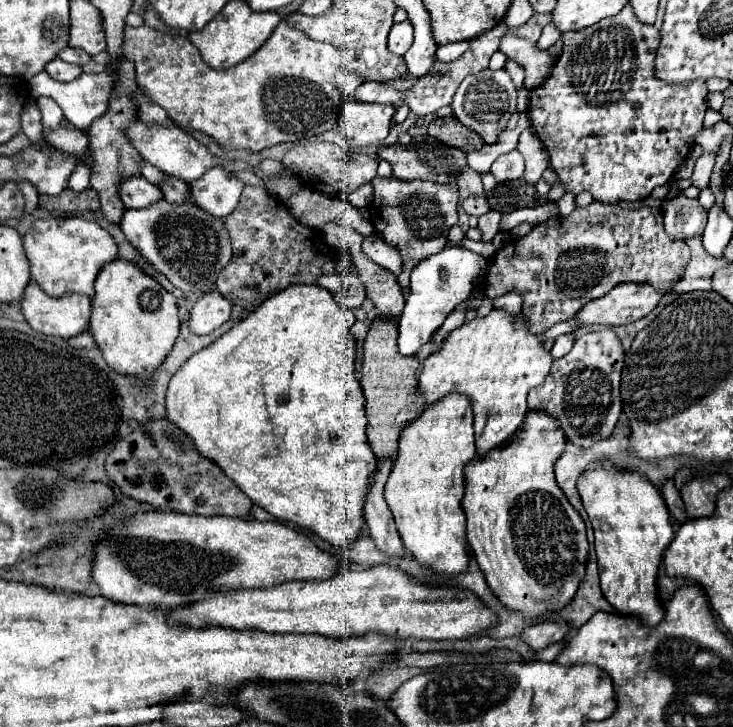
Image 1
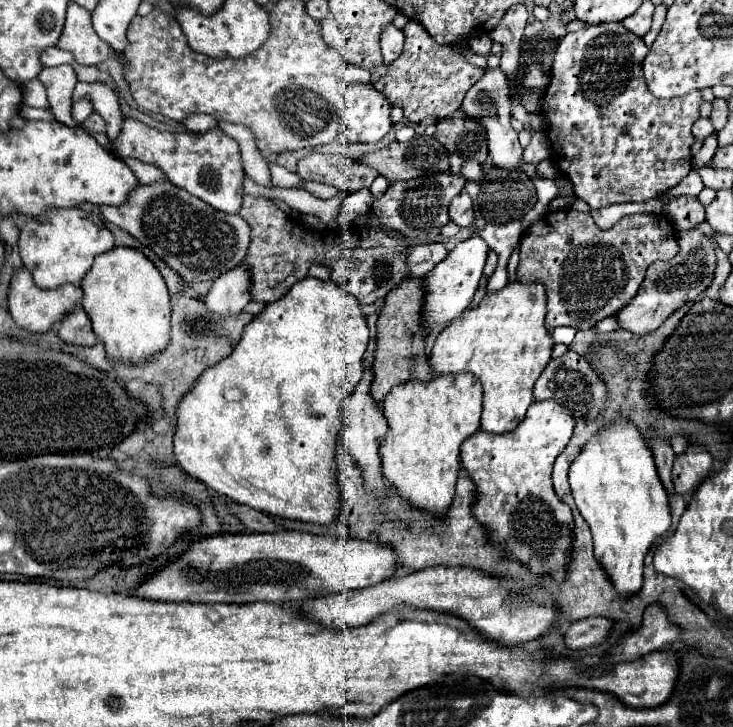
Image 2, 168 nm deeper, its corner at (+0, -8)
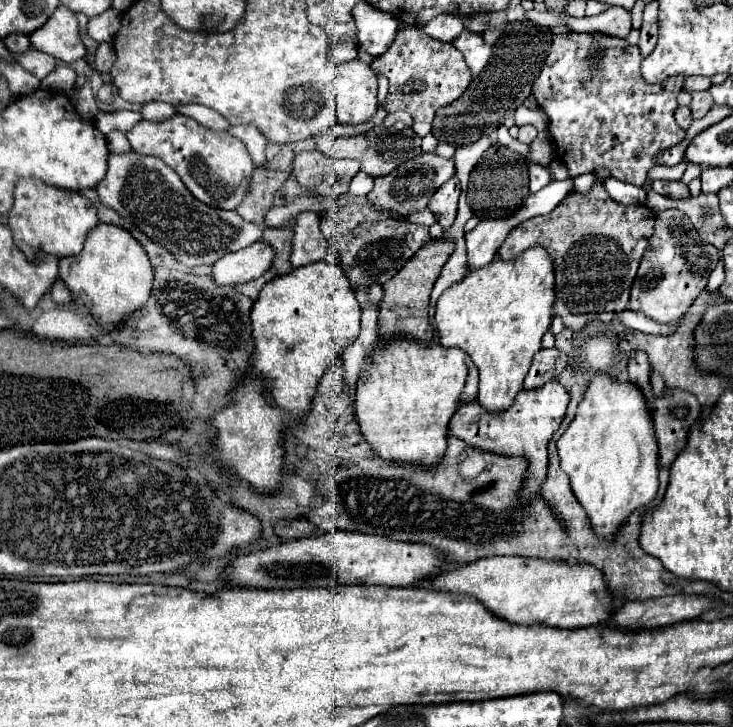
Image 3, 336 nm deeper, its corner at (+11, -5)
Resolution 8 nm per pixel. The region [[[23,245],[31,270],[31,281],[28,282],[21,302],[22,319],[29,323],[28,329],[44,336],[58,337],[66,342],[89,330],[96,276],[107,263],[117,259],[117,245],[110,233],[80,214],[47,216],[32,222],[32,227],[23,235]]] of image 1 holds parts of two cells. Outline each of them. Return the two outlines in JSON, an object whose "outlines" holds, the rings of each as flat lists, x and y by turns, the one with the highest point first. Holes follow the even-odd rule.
{"outlines":[[[80,214,36,219,23,235,23,245,30,262,31,280,55,298,77,294,93,300,96,276,107,263,117,259,118,253,110,233]],[[36,281,28,282,27,291,21,302,23,321,29,323,28,329,44,336,58,337,68,342,90,328,92,315,92,300,89,297,71,294,65,297,50,297,46,295]]]}

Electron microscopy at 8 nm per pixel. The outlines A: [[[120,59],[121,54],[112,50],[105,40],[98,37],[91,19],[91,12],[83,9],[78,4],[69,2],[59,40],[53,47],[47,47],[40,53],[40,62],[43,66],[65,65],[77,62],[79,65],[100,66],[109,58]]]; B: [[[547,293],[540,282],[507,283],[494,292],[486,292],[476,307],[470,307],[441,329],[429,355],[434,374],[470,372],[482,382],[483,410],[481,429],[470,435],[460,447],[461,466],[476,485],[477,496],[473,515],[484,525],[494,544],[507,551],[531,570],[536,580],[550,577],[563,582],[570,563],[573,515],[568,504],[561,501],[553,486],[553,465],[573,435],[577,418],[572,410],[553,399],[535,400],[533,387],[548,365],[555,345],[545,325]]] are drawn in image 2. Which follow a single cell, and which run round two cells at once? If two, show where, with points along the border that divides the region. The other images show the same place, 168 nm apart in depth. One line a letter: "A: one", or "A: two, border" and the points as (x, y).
A: two, border (54, 46), (69, 52), (75, 61)
B: two, border (535, 400), (512, 430), (495, 433), (481, 429)

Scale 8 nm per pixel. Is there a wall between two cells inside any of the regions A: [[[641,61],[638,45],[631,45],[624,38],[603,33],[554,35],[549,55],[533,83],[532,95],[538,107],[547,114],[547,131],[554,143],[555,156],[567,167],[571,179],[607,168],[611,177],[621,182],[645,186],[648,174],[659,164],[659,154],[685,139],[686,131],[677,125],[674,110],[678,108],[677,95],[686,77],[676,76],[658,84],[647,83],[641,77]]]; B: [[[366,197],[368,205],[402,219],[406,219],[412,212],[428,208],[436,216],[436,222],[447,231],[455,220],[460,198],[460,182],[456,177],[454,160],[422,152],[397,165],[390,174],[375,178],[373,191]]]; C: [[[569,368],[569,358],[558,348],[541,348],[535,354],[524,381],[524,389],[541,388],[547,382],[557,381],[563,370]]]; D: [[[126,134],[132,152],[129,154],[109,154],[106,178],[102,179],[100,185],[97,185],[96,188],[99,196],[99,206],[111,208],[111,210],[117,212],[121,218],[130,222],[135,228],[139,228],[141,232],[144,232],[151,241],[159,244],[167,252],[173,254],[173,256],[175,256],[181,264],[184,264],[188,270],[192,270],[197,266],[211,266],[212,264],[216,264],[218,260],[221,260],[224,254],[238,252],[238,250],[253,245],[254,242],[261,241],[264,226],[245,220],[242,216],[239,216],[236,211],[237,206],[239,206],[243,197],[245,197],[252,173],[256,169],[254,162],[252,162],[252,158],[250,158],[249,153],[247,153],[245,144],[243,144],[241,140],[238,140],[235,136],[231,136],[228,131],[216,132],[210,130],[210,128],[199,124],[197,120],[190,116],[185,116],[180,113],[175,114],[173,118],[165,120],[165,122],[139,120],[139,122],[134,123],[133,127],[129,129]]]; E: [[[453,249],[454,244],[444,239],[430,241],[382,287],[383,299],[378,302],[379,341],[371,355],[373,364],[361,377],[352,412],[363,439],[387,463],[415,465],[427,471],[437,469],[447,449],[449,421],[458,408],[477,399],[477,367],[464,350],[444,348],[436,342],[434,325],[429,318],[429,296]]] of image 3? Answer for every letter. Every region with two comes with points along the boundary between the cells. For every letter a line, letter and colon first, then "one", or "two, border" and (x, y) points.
A: one
B: two, border (455, 177), (452, 176), (429, 199), (428, 207)
C: one
D: two, border (132, 151), (158, 157), (173, 170), (182, 183), (201, 201), (215, 207), (235, 211)
E: two, border (379, 340), (387, 342), (398, 338), (405, 338), (426, 345), (435, 342)

